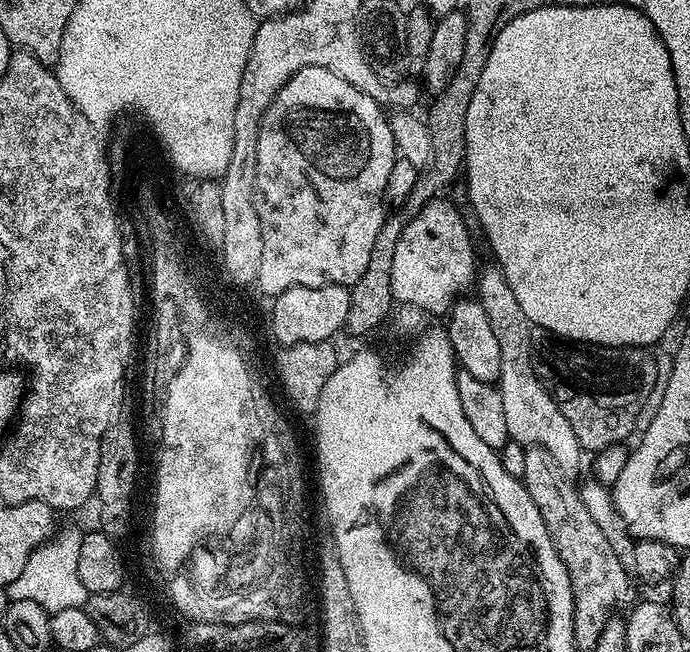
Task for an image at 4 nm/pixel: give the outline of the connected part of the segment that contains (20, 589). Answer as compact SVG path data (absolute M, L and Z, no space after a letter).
M64 532L53 535L51 539L39 544L30 554L22 574L7 585L9 600L29 600L38 602L50 614L58 610L83 608L88 603L90 593L82 586L82 578L78 578L78 546L80 536L77 533Z

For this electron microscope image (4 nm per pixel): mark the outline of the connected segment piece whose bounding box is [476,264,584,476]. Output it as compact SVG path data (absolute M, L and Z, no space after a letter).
M490 264L490 267L481 269L477 277L476 292L480 304L486 310L487 321L493 327L501 353L501 369L497 385L502 394L502 402L505 403L509 439L527 447L545 449L565 475L574 475L573 473L580 466L584 449L565 414L554 402L553 396L549 394L534 370L530 346L530 330L533 327L531 320L526 318L518 298L514 295L514 290L510 289L504 272L497 265Z

